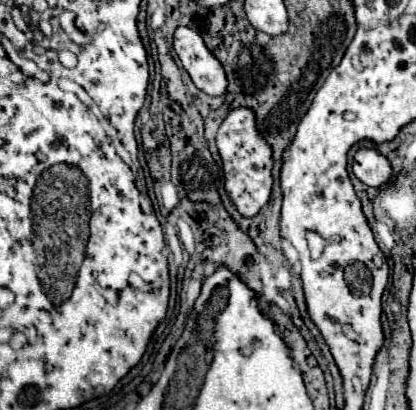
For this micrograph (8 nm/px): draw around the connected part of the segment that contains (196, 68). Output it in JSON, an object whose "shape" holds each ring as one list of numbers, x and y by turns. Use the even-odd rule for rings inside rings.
{"shape":[[178,27,174,31,174,51,200,91,208,95,220,95,226,91,224,69,220,61,206,49,196,31,190,27]]}

